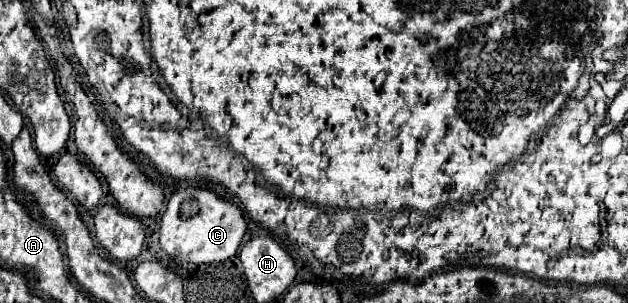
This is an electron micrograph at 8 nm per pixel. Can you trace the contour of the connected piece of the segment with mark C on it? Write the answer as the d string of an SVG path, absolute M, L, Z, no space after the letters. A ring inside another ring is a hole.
M186 187L178 189L160 219L160 245L164 251L188 263L220 263L236 255L242 237L246 233L246 219L244 211L234 203L228 203L224 197L214 193L212 189L204 187ZM168 235L168 245L166 245ZM184 237L184 241L182 241Z

